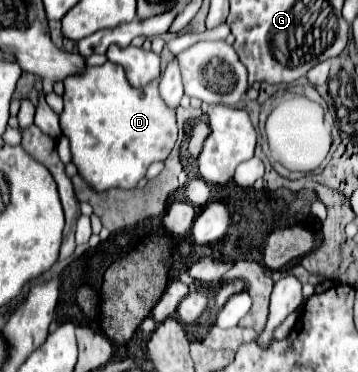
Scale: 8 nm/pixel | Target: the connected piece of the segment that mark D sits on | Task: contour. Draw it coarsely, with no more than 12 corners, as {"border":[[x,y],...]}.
{"border":[[64,79],[62,135],[96,191],[134,189],[176,143],[158,81]]}

